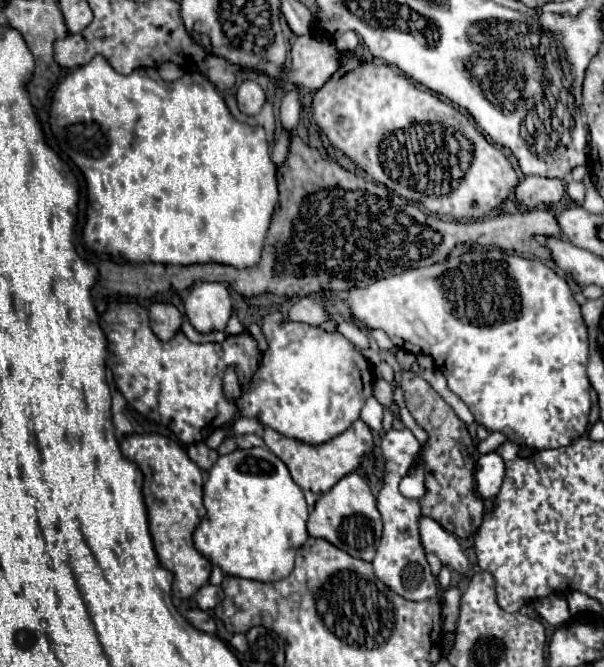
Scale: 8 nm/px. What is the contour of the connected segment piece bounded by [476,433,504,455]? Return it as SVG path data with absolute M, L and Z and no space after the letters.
M490 433L488 439L478 441L476 449L478 449L478 453L482 453L482 455L484 455L484 453L492 453L502 441L504 441L504 435L500 435L500 433Z

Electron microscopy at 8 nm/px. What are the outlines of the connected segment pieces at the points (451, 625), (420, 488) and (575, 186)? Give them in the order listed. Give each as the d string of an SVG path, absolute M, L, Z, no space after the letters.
M458 585L448 587L442 595L442 623L444 623L446 633L454 633L454 629L456 629L458 611L460 611L460 597L462 597L462 591Z
M422 451L418 453L418 463L412 469L412 473L408 473L402 483L400 483L400 491L404 497L408 499L422 499L426 495L426 487L424 487L424 461L422 461Z
M583 181L568 183L566 185L566 192L577 204L583 203L585 198L585 186Z

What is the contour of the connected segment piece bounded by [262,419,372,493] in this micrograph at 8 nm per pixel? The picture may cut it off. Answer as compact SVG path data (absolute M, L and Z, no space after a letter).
M358 419L354 421L342 435L330 439L328 443L322 445L306 445L300 443L296 439L288 439L280 433L276 433L274 429L264 429L262 439L266 443L266 447L284 461L284 465L288 467L292 479L304 489L304 491L312 491L312 493L326 493L330 491L344 475L354 473L360 467L360 461L364 455L368 455L372 451L372 431L370 427Z

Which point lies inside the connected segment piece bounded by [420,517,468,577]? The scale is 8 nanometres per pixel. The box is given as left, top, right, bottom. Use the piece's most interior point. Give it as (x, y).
(435, 540)

